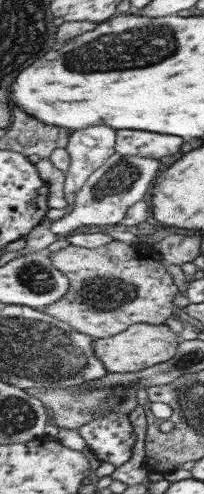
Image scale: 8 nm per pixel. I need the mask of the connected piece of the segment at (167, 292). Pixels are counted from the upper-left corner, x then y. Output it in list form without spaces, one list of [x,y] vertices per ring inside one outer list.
[[[113,240],[97,248],[70,244],[55,253],[44,252],[65,275],[71,275],[71,291],[67,291],[67,299],[63,301],[65,305],[71,303],[69,307],[73,307],[73,311],[81,311],[81,317],[57,317],[57,319],[69,323],[77,331],[95,338],[110,338],[123,333],[137,323],[163,325],[167,323],[169,317],[173,317],[175,297],[179,295],[179,287],[173,275],[167,271],[166,261],[161,252],[154,247],[144,245],[142,241],[131,244]]]

